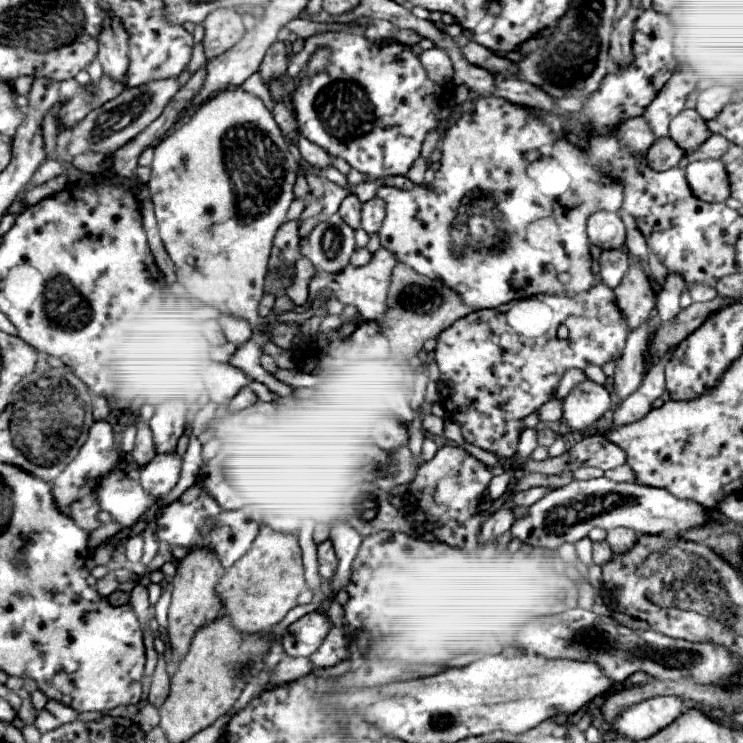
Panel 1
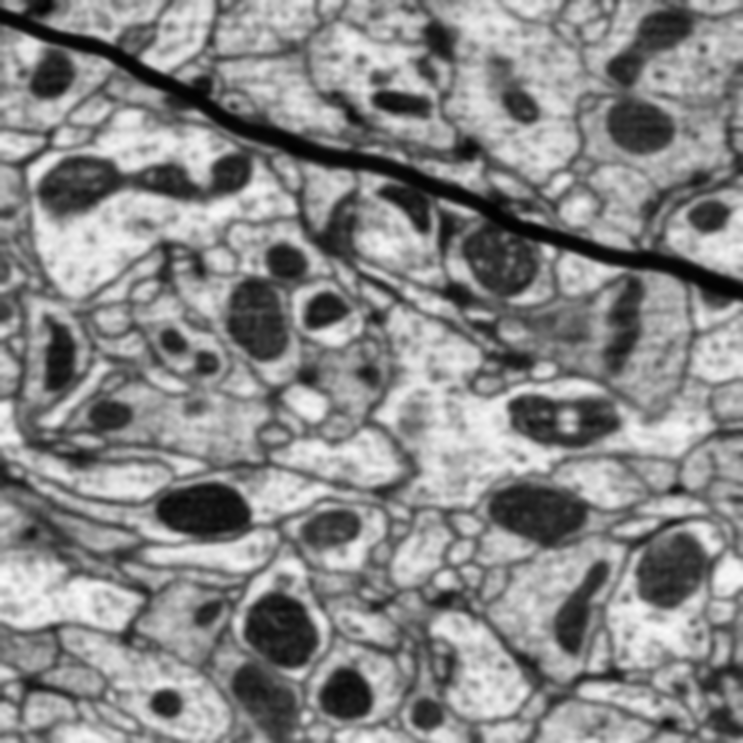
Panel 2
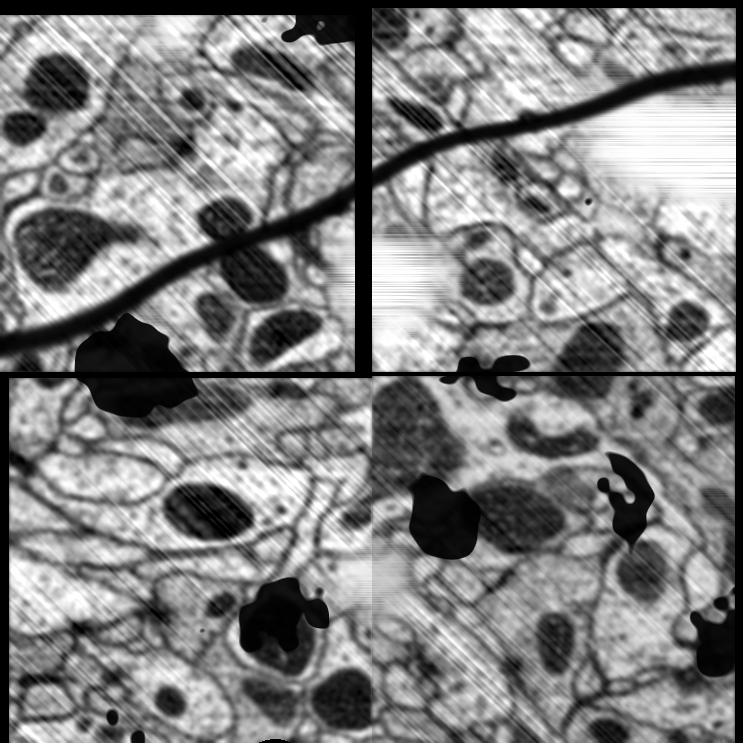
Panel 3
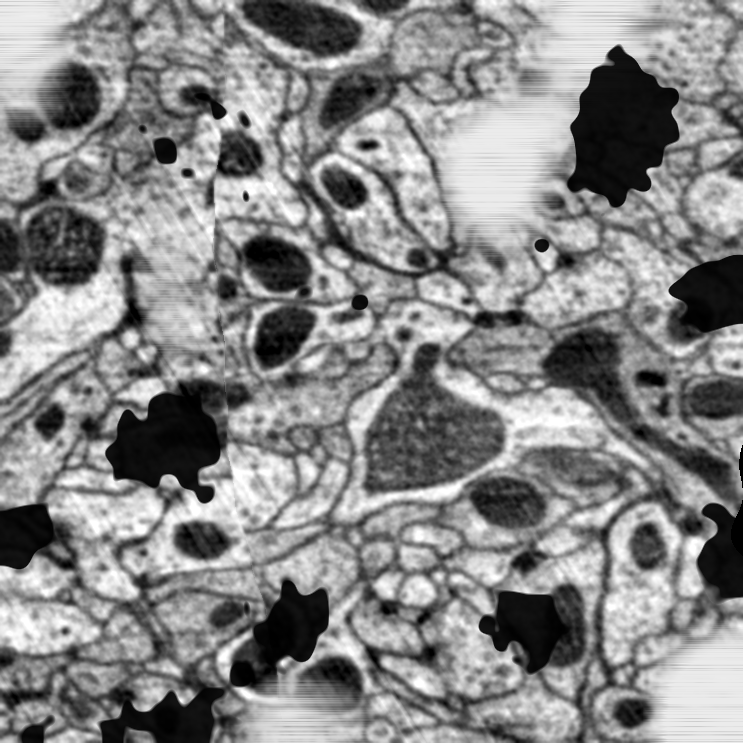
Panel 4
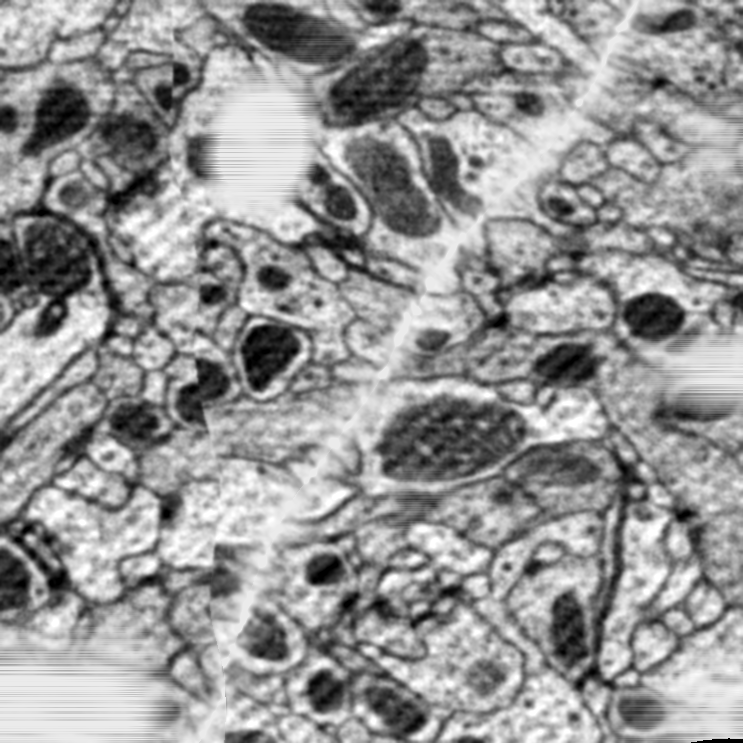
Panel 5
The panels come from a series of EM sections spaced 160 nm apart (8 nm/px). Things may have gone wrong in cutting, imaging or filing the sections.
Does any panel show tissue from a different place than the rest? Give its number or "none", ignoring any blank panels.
1

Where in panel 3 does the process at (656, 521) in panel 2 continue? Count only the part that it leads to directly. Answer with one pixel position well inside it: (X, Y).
(585, 545)

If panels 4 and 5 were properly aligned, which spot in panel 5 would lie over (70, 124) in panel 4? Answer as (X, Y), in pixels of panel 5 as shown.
(64, 125)

